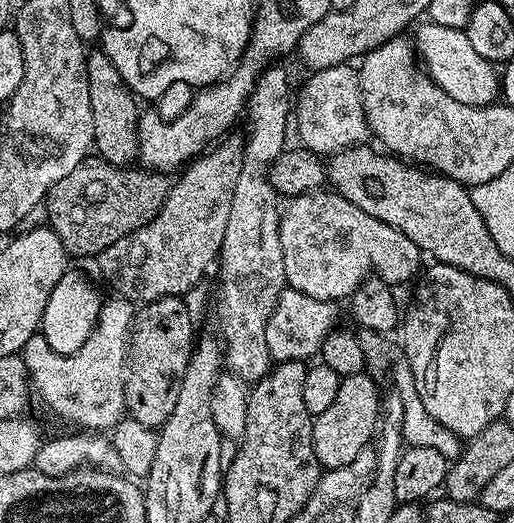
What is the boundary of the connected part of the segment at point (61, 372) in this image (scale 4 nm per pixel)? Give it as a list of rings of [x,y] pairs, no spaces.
[[[112,297],[103,304],[98,325],[78,352],[57,353],[42,335],[28,339],[26,344],[32,385],[38,388],[43,403],[56,416],[86,429],[113,430],[126,413],[128,354],[136,309],[125,297]]]

